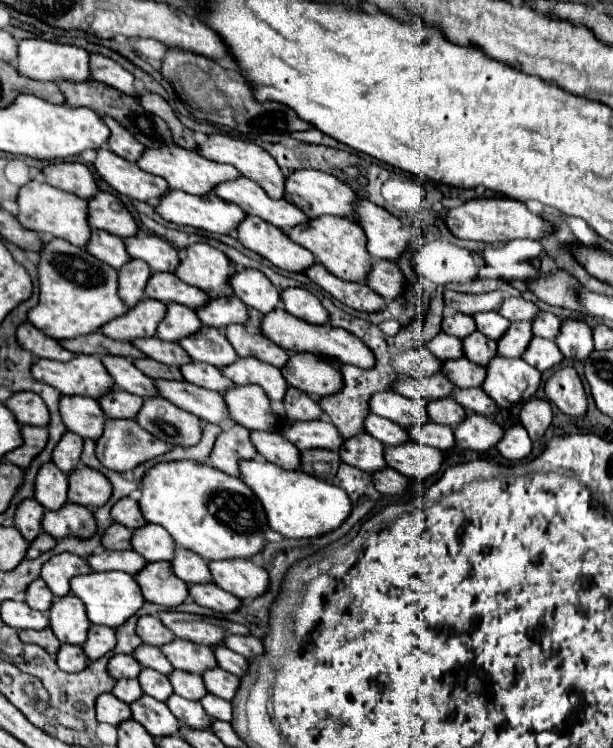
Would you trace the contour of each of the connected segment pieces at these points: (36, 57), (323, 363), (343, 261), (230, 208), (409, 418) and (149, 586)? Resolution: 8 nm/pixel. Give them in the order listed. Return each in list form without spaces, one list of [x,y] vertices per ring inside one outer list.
[[[24,38],[18,40],[18,56],[12,62],[20,76],[28,76],[32,80],[74,80],[84,82],[88,80],[88,52],[76,44],[60,44],[40,38]]]
[[[312,352],[292,354],[288,364],[282,368],[282,376],[294,388],[302,388],[314,396],[328,396],[340,390],[342,374],[336,364],[320,358]]]
[[[320,216],[320,218],[308,220],[306,224],[286,230],[286,236],[292,242],[298,242],[304,248],[308,248],[316,256],[316,262],[324,264],[328,272],[332,272],[334,276],[352,280],[352,282],[366,280],[366,274],[372,264],[372,256],[366,252],[366,236],[354,220],[342,218],[342,216]]]
[[[168,190],[164,196],[160,196],[154,210],[164,220],[174,222],[178,226],[194,226],[194,228],[200,228],[200,230],[216,232],[216,234],[232,234],[236,230],[236,226],[240,224],[240,220],[244,220],[244,216],[246,216],[242,212],[242,208],[238,208],[238,204],[230,204],[228,200],[222,200],[214,194],[192,196],[192,194],[180,192],[180,190]]]
[[[392,390],[376,392],[370,398],[370,412],[394,420],[402,428],[408,428],[408,424],[428,422],[426,400],[408,400],[406,396],[400,396],[398,392]]]
[[[148,562],[134,580],[142,588],[144,600],[176,608],[188,598],[188,584],[182,582],[170,568],[170,562]]]

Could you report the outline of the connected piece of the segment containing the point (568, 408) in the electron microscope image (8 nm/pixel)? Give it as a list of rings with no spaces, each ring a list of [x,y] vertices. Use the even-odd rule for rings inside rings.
[[[562,366],[544,384],[546,398],[568,416],[582,416],[586,412],[586,394],[580,376],[572,366]]]

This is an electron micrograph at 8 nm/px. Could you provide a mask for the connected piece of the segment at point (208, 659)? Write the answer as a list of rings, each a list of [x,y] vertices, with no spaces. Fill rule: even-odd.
[[[174,638],[170,644],[164,644],[160,650],[174,668],[188,670],[192,674],[202,674],[208,668],[216,666],[212,648],[202,646],[202,644],[192,644],[190,640]]]

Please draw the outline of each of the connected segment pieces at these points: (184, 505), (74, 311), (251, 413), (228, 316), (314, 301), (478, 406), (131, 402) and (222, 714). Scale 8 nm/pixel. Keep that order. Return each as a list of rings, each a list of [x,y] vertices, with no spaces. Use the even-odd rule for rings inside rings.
[[[174,460],[174,462],[158,462],[146,470],[140,482],[140,512],[148,522],[164,526],[176,544],[196,552],[204,560],[226,560],[226,558],[252,558],[260,552],[264,540],[264,530],[268,528],[266,516],[260,500],[256,500],[254,492],[248,486],[230,474],[224,474],[204,462],[194,460]]]
[[[50,238],[48,242],[42,242],[38,256],[40,300],[28,312],[28,320],[46,336],[64,340],[96,332],[102,324],[122,316],[128,310],[128,306],[124,306],[116,294],[116,270],[94,258],[90,252],[86,252],[86,248],[74,246],[62,238]]]
[[[236,384],[222,394],[232,422],[248,430],[274,430],[278,416],[270,408],[270,400],[256,384]]]
[[[236,296],[210,298],[208,304],[196,310],[196,314],[200,320],[204,320],[204,326],[224,328],[228,324],[244,324],[248,318],[248,308]]]
[[[284,288],[280,292],[282,298],[282,306],[286,312],[290,312],[292,316],[306,320],[310,324],[326,324],[328,322],[328,314],[324,312],[320,300],[310,294],[304,288]]]
[[[458,388],[450,394],[458,404],[462,404],[466,410],[492,416],[496,412],[496,402],[482,390],[482,388]]]
[[[114,388],[112,392],[100,396],[98,402],[108,418],[134,418],[144,400],[136,394],[128,394],[120,388]]]
[[[206,694],[206,696],[200,700],[200,704],[202,704],[202,708],[204,708],[212,718],[230,722],[230,718],[232,718],[232,706],[230,706],[228,700],[218,698],[218,696],[214,696],[214,694]]]

